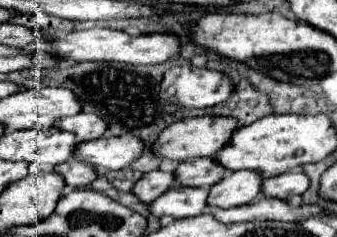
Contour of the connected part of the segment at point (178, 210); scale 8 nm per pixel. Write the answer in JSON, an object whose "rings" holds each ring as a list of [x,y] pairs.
{"rings":[[[176,186],[162,194],[158,200],[150,204],[150,212],[156,216],[174,216],[174,218],[188,218],[204,214],[208,208],[208,190],[206,188],[184,188]]]}

